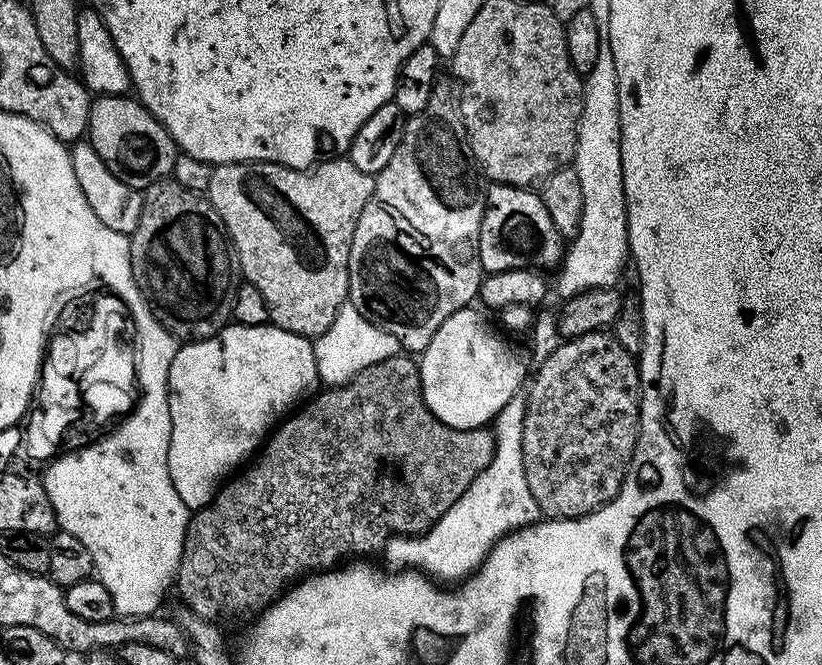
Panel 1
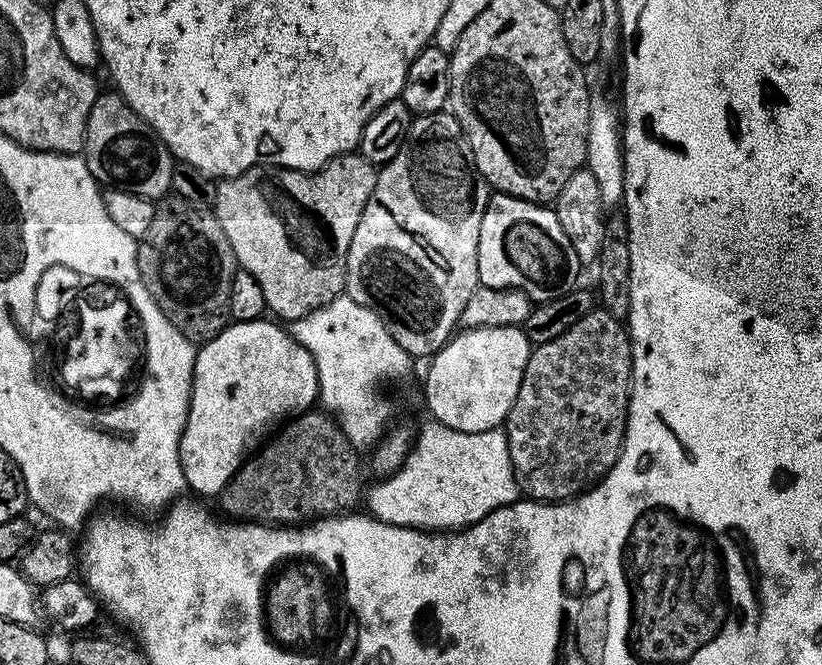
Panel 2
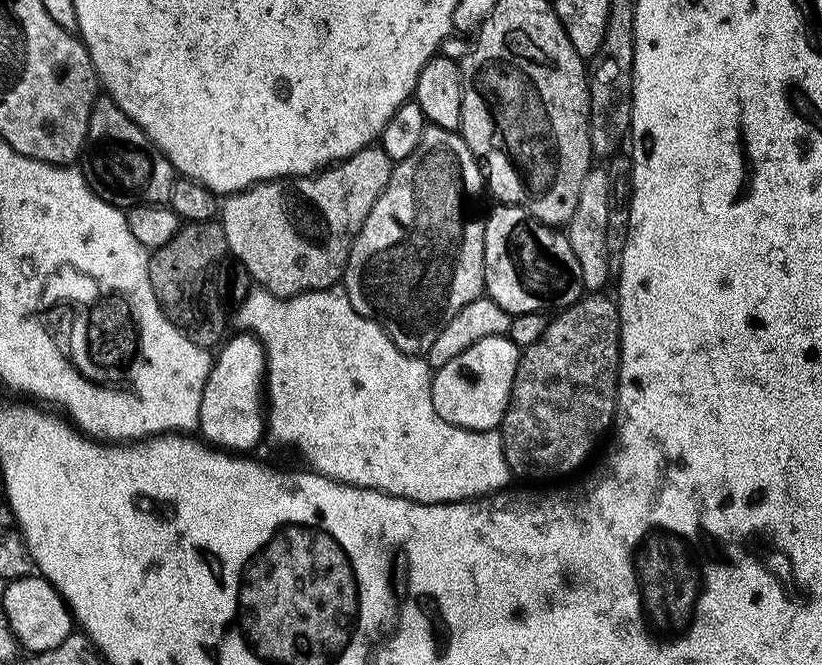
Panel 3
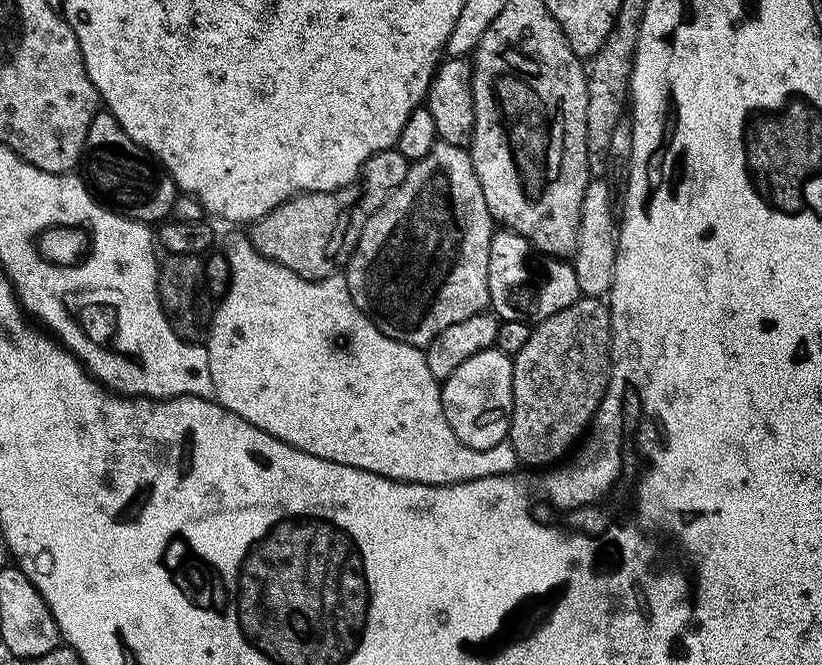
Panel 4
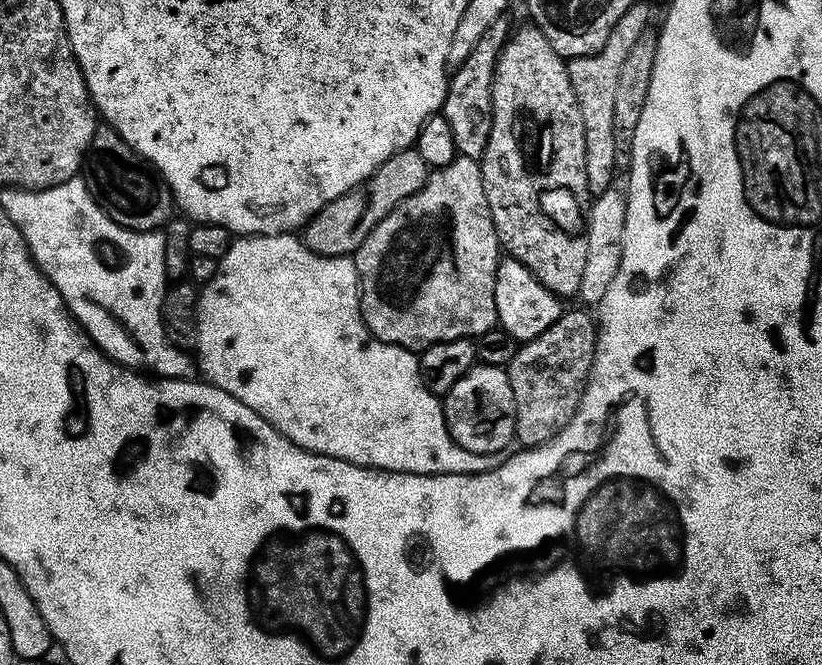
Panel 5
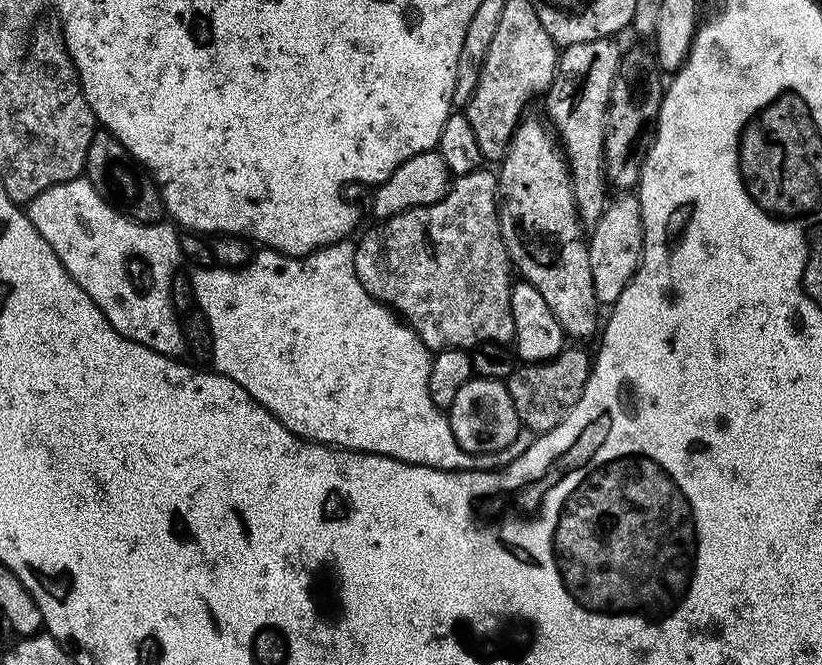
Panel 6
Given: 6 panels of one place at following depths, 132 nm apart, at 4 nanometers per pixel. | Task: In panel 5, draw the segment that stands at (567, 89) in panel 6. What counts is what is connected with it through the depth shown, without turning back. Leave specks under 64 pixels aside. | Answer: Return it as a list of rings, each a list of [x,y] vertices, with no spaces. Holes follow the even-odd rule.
[[[634,2],[622,18],[610,30],[610,38],[598,50],[589,56],[573,56],[567,61],[570,74],[570,86],[574,86],[574,98],[578,102],[578,110],[582,114],[582,126],[586,134],[586,178],[588,192],[593,197],[600,196],[606,189],[613,187],[612,175],[616,172],[616,95],[620,92],[620,75],[624,72],[624,63],[632,52],[632,47],[640,40],[640,35],[648,28],[648,8],[640,2]]]

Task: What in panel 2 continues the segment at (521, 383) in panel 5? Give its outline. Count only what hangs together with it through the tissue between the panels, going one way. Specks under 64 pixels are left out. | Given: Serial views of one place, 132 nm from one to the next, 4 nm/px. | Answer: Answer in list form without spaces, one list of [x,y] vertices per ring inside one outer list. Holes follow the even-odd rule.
[[[593,310],[586,314],[586,318],[578,318],[566,334],[558,334],[558,338],[551,342],[542,342],[533,347],[528,356],[526,370],[522,374],[522,386],[518,386],[518,398],[514,398],[514,406],[510,406],[508,418],[502,425],[502,430],[508,435],[508,449],[510,450],[510,466],[514,470],[516,485],[521,493],[527,494],[531,499],[541,502],[559,502],[571,500],[588,489],[599,484],[609,470],[618,462],[620,451],[624,445],[624,435],[628,425],[628,403],[632,397],[632,338],[628,334],[627,327],[618,317],[612,317],[603,310]]]

